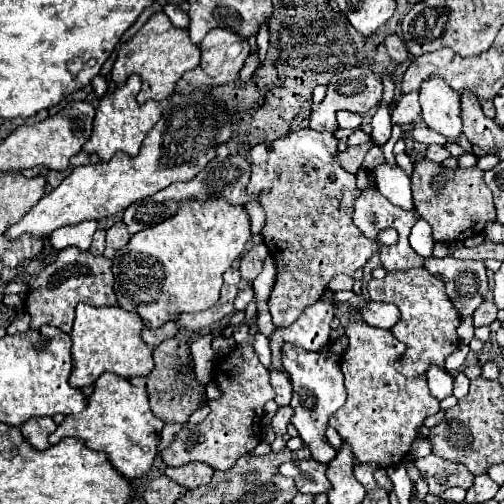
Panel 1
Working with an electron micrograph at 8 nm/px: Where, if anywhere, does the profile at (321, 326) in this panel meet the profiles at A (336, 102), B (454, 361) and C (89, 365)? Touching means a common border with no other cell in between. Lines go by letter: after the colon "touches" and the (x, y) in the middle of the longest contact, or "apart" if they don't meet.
A: apart
B: apart
C: apart

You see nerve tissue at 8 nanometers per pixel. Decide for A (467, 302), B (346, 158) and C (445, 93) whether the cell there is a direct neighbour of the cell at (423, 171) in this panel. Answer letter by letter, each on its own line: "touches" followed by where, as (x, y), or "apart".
A: touches (446, 243)
B: apart
C: apart

